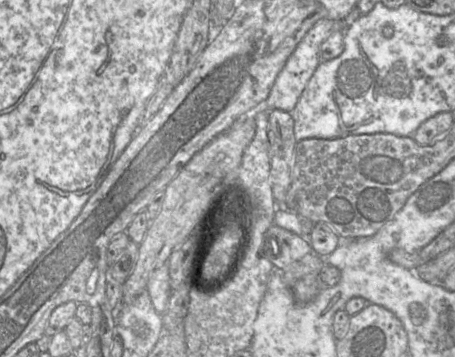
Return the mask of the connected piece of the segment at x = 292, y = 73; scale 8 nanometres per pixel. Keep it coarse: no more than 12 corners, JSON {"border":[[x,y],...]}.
{"border":[[337,22],[307,31],[257,110],[292,112]]}

